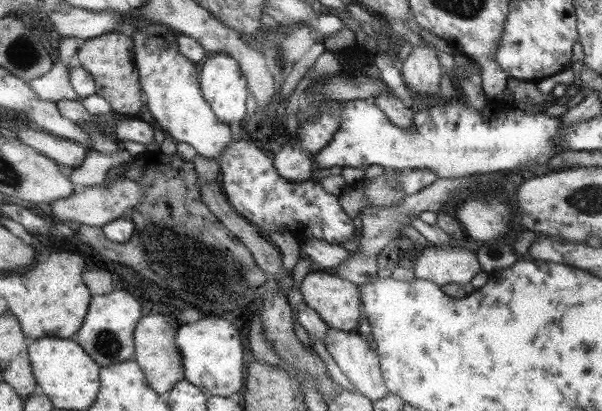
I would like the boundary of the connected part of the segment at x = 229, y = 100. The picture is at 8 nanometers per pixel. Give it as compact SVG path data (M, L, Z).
M224 53L208 55L200 68L199 88L221 123L238 124L245 116L246 82L239 63Z

